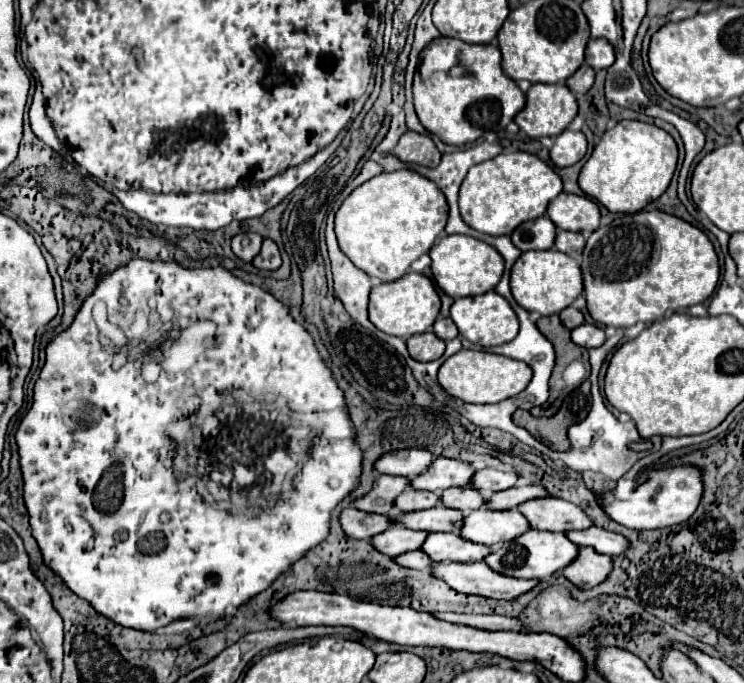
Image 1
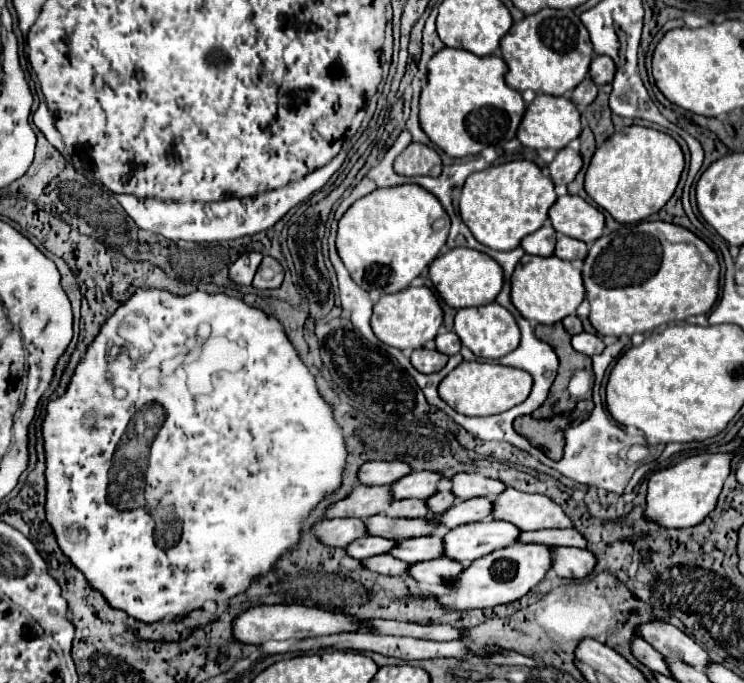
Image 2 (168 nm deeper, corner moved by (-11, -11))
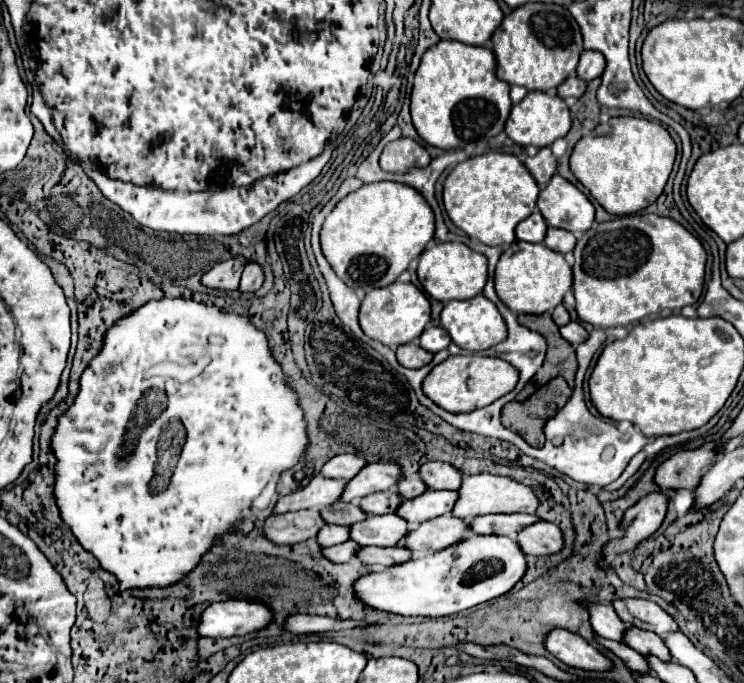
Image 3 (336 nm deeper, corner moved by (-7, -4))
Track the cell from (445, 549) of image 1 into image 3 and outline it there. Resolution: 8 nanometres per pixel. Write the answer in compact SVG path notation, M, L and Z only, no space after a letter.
M397 514L369 516L367 520L363 520L363 524L351 526L351 540L361 546L397 546L403 544L407 534L407 520Z

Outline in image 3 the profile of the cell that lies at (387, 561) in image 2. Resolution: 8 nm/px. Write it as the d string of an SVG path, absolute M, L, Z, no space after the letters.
M349 540L347 544L337 544L335 548L325 548L323 554L325 554L327 558L335 560L335 562L351 562L351 560L357 558L357 550L359 550L359 548L361 548L361 546L359 546L357 542Z

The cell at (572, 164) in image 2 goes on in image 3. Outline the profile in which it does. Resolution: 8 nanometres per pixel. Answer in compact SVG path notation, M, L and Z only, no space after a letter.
M541 148L533 158L525 160L525 166L535 176L539 188L547 188L551 176L557 172L557 158L553 156L551 148Z

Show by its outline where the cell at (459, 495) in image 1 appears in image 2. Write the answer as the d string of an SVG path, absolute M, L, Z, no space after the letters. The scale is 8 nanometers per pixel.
M442 478L438 483L438 492L426 500L426 504L433 513L443 513L453 505L454 494L451 493L451 481L449 479Z

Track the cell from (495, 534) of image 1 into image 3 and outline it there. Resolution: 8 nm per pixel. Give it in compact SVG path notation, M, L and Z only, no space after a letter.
M439 516L435 520L427 520L427 524L421 524L417 530L411 530L411 536L407 536L407 548L413 552L413 556L429 556L435 552L441 552L447 546L459 544L467 538L469 524L457 516Z

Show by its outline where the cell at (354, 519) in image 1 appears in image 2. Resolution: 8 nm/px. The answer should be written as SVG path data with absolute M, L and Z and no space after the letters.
M325 519L313 525L313 533L329 547L347 547L353 539L367 535L363 519Z

